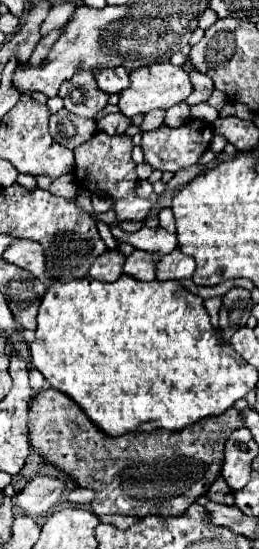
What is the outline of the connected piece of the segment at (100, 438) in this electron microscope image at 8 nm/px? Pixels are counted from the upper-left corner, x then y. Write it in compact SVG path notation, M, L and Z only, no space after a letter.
M45 388L29 400L29 440L33 440L35 452L55 468L63 470L75 480L81 488L95 490L91 508L97 516L101 514L123 514L123 516L181 516L187 508L203 494L207 494L213 480L221 474L225 442L233 430L243 428L241 412L229 408L219 418L205 418L195 426L189 426L179 432L169 430L151 430L151 432L133 432L123 438L109 438L95 424L85 418L85 412L63 392L55 388Z

